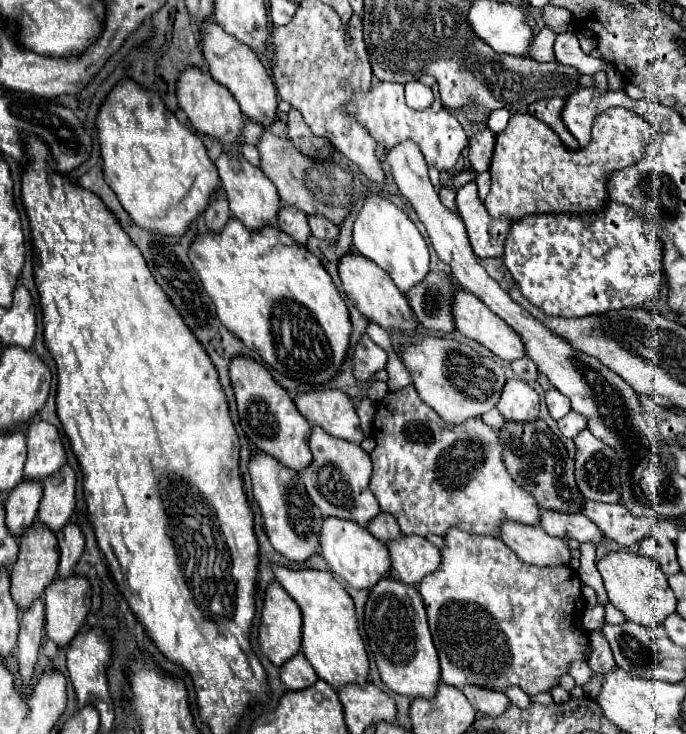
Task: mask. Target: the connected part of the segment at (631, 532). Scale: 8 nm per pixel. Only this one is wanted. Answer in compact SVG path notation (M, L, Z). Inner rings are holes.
M586 501L586 507L582 509L582 513L590 521L594 521L608 539L612 539L624 547L630 547L630 545L642 541L644 537L648 537L652 525L654 525L650 519L644 519L644 517L640 519L640 517L630 515L626 511L626 507L622 507L622 503Z

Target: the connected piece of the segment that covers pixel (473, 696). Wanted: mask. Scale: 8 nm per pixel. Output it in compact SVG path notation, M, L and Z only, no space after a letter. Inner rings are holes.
M464 687L462 691L470 705L482 715L502 715L510 705L510 699L500 691L490 691L484 687Z

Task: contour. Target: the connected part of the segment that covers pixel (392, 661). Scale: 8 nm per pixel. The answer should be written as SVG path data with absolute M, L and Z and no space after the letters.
M382 581L378 583L366 603L366 623L364 623L370 649L376 657L376 665L382 681L400 695L432 699L440 685L440 663L438 653L428 631L424 603L420 593L402 581Z

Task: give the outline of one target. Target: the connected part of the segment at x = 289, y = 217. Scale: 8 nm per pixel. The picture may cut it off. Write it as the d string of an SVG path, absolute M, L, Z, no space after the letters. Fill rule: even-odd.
M282 207L282 215L278 217L278 227L300 245L306 245L308 237L312 235L308 217L302 215L302 211L294 211L294 207Z

